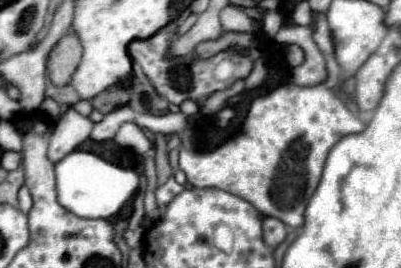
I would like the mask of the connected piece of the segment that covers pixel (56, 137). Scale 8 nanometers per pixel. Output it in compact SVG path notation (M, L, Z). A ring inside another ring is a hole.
M69 110L53 128L53 134L49 136L49 160L57 164L67 154L71 154L79 144L83 144L89 138L89 132L93 128L93 122L87 116L81 116L75 110Z

